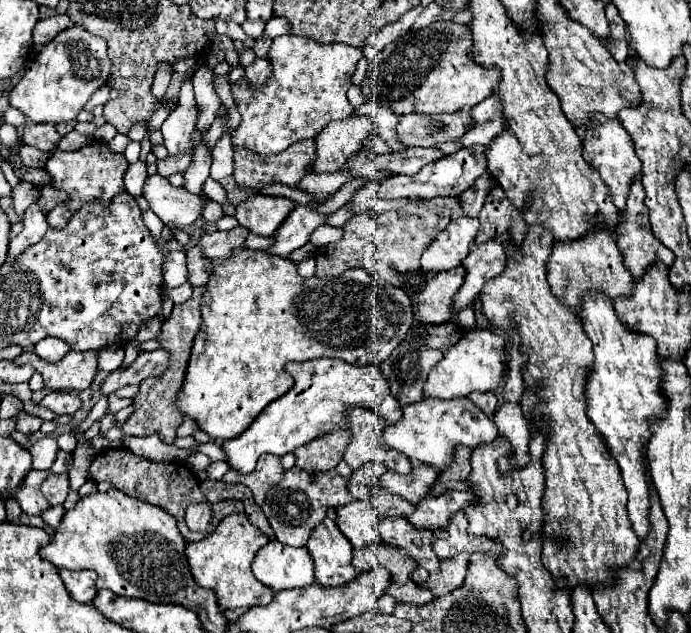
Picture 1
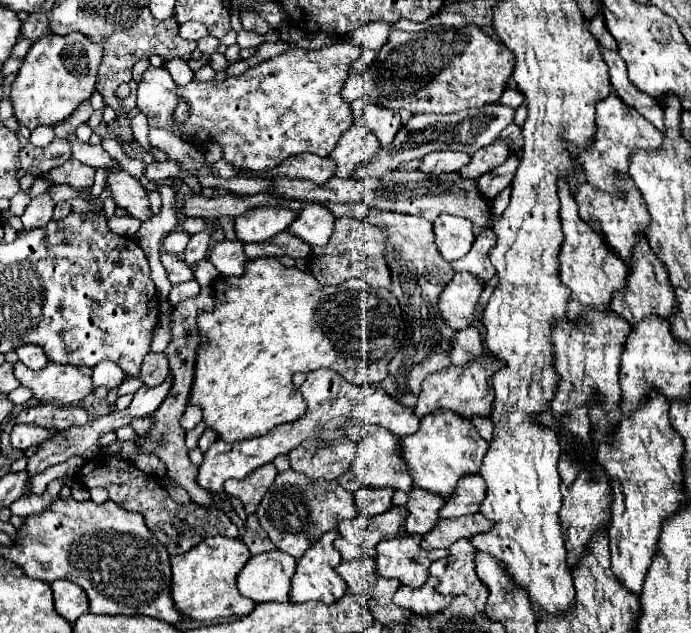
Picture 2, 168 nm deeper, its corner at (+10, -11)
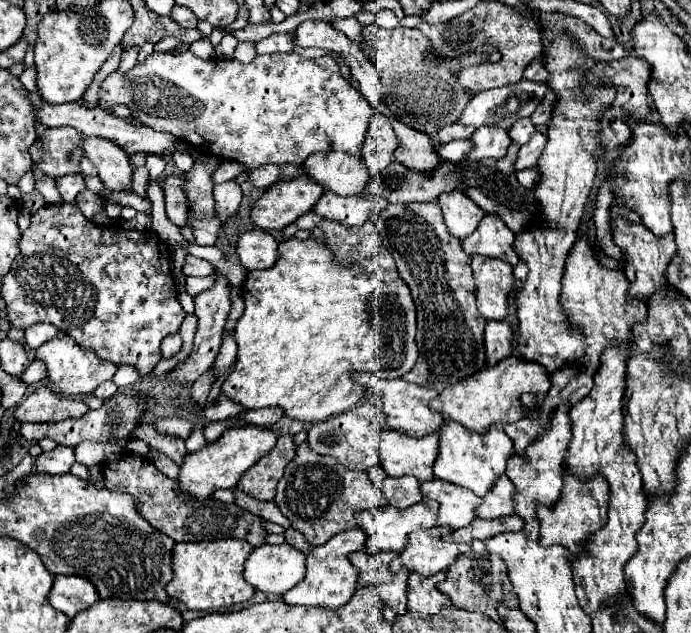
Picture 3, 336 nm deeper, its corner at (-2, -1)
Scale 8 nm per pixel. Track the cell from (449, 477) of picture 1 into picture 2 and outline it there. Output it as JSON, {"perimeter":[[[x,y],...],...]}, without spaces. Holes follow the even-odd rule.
{"perimeter":[[[468,475],[460,479],[456,493],[448,503],[442,507],[440,517],[442,519],[454,519],[460,515],[472,515],[480,513],[480,505],[486,497],[486,483],[480,475]]]}

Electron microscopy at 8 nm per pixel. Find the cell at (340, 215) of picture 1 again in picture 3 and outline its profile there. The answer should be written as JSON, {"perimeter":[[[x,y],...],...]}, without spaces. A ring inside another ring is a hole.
{"perimeter":[[[532,167],[532,169],[522,169],[522,171],[518,173],[518,183],[520,183],[522,187],[526,187],[526,189],[532,189],[532,185],[536,183],[536,167]]]}

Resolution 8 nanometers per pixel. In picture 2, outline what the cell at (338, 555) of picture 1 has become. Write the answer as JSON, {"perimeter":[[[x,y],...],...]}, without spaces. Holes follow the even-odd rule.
{"perimeter":[[[336,531],[324,533],[298,561],[298,567],[296,567],[296,573],[292,579],[292,587],[290,587],[290,601],[292,603],[320,601],[320,603],[330,605],[346,593],[346,583],[336,573],[336,567],[342,561],[342,557],[340,557],[340,551],[336,551],[336,547],[334,547],[334,539],[336,539]]]}

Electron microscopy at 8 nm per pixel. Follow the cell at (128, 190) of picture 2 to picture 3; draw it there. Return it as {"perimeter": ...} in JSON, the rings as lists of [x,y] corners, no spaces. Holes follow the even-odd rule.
{"perimeter":[[[84,137],[82,145],[84,145],[84,155],[96,165],[98,177],[108,189],[114,191],[132,189],[134,165],[124,149],[98,137],[88,137],[88,139]]]}

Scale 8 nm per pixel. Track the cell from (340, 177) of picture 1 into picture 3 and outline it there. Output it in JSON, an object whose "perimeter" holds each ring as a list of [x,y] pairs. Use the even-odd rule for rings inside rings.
{"perimeter":[[[518,81],[514,85],[506,85],[506,87],[500,87],[500,89],[492,89],[492,91],[482,91],[482,93],[476,93],[462,117],[458,119],[460,125],[464,127],[474,127],[474,129],[480,129],[480,127],[496,127],[496,129],[504,129],[508,131],[512,127],[514,121],[522,119],[522,117],[530,117],[530,113],[534,111],[534,107],[538,105],[538,101],[542,99],[542,95],[548,91],[548,87],[544,83],[532,83],[532,81]]]}

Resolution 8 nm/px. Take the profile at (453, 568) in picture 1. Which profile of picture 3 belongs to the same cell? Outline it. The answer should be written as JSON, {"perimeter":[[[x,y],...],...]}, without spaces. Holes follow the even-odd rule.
{"perimeter":[[[444,571],[436,573],[434,577],[420,577],[418,573],[412,573],[408,579],[408,611],[440,613],[442,607],[450,605],[450,599],[436,589],[444,579]]]}

